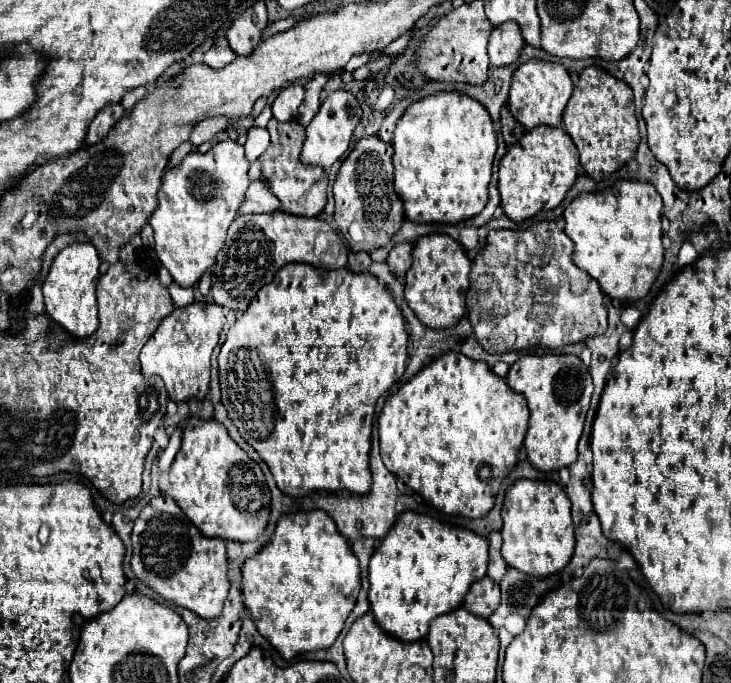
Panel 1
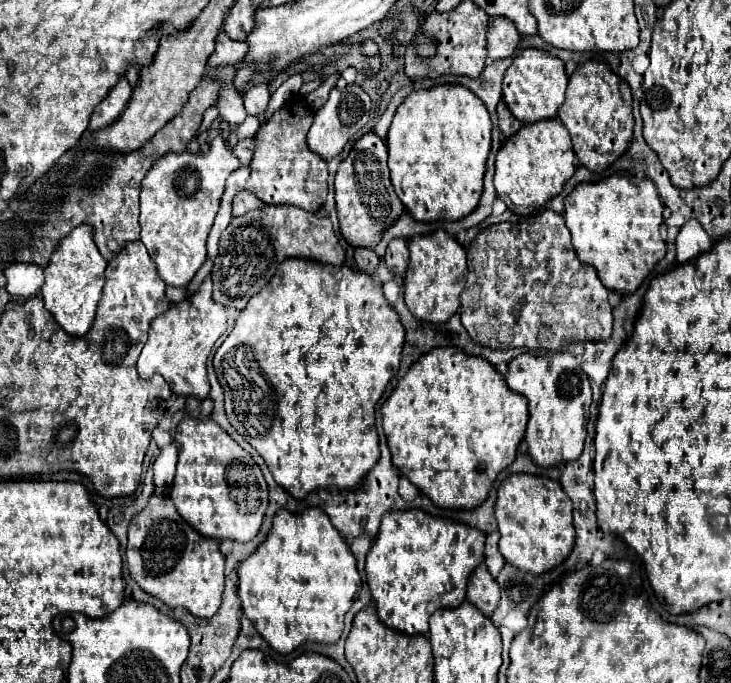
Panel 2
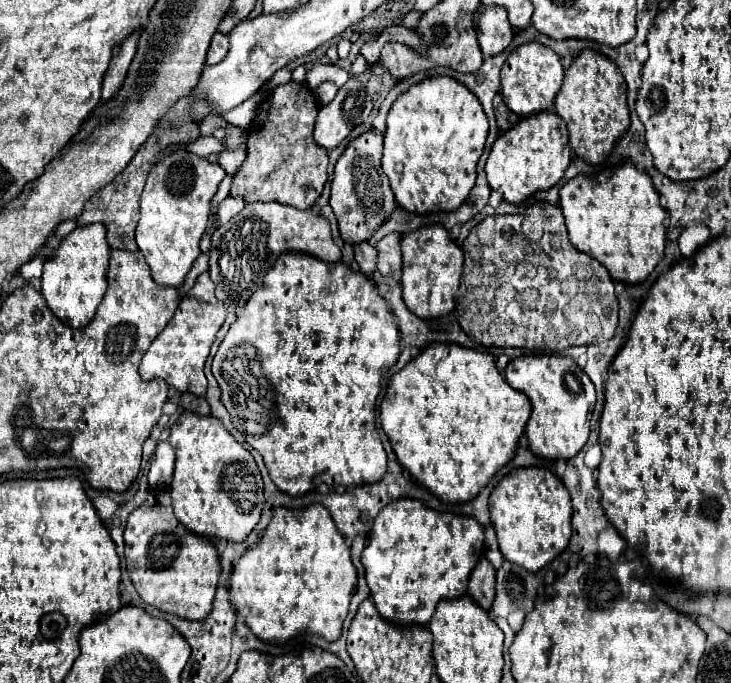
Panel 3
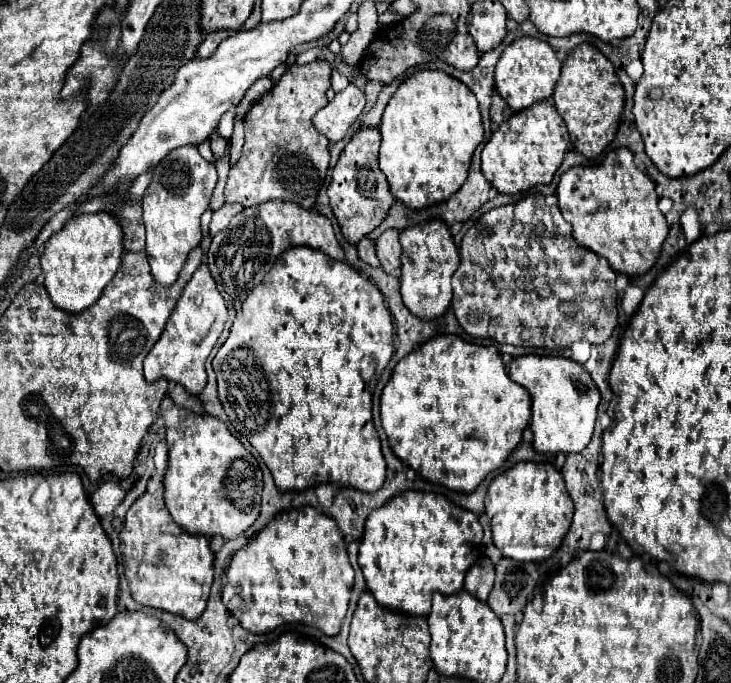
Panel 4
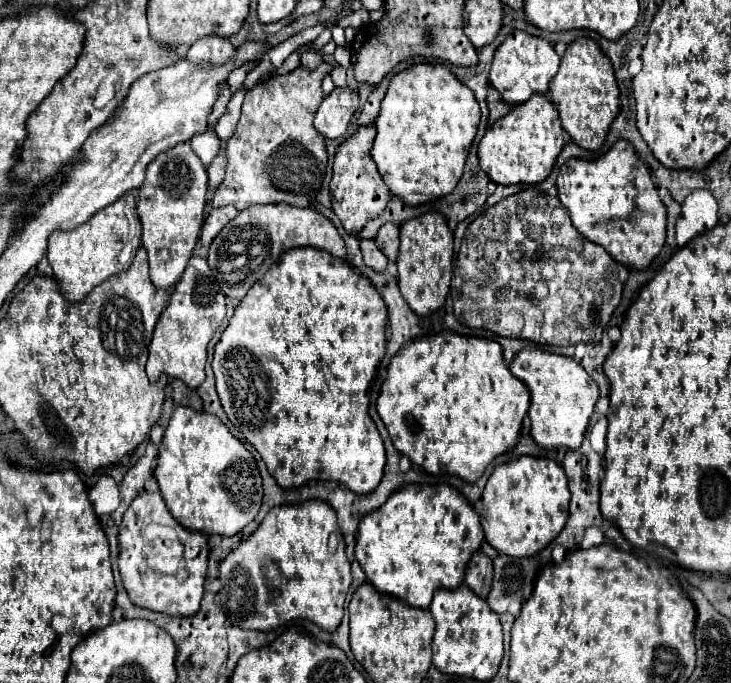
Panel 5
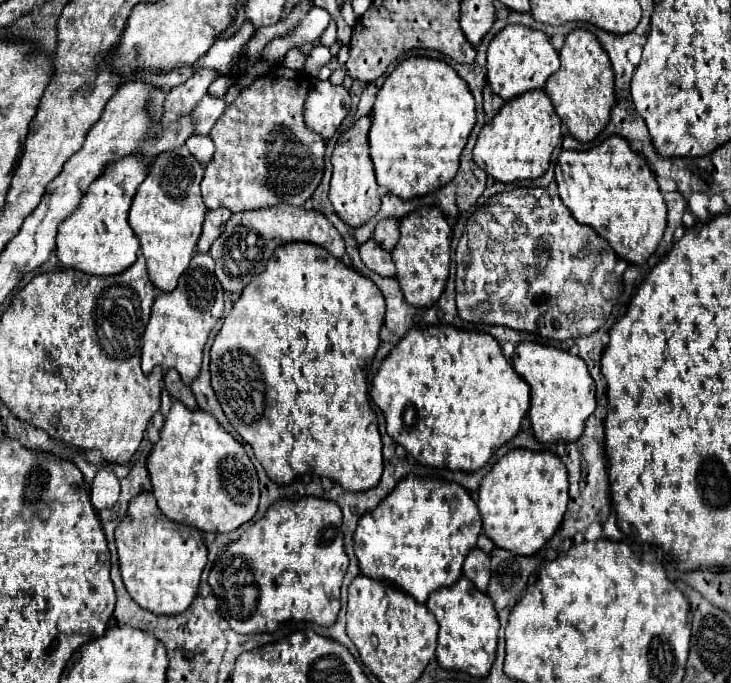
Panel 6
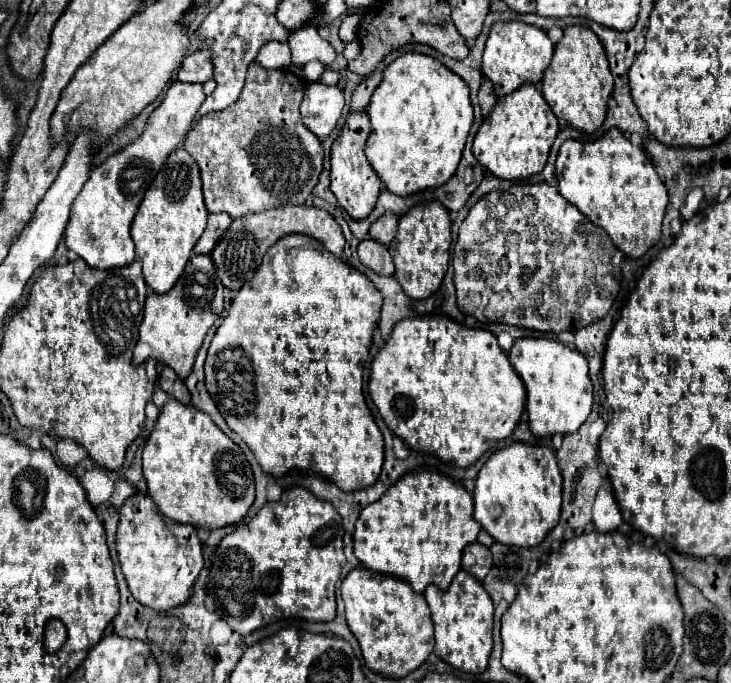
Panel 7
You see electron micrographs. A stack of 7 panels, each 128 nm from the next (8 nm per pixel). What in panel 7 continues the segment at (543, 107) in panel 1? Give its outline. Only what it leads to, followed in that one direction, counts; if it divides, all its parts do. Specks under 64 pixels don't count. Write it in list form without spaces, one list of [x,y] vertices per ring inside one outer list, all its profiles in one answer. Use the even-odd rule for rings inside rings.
[[[494,22],[484,48],[482,72],[494,84],[494,92],[498,96],[506,96],[526,82],[540,82],[544,68],[552,60],[552,52],[554,44],[544,30],[526,22]]]

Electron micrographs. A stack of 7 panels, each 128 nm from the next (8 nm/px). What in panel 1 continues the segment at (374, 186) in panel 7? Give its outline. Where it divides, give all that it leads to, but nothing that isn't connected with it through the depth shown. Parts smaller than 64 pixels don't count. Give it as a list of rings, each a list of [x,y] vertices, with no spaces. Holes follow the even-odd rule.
[[[368,136],[360,140],[348,158],[342,162],[342,168],[334,182],[334,198],[336,212],[334,220],[338,230],[344,234],[346,242],[356,252],[372,252],[390,242],[390,238],[398,232],[404,220],[404,202],[396,196],[392,186],[392,146],[382,142],[378,136]],[[352,222],[360,222],[364,230],[364,240],[354,242],[348,234],[348,226]]]

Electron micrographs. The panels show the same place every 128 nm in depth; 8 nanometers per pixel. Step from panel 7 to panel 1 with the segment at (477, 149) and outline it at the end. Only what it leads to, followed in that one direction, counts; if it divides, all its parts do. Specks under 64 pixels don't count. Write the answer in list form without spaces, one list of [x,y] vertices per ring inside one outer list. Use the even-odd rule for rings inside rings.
[[[538,126],[534,130],[528,130],[516,144],[508,148],[506,156],[500,160],[498,166],[498,192],[502,196],[504,214],[514,222],[522,222],[526,218],[532,218],[540,210],[552,210],[564,200],[566,192],[576,182],[576,178],[578,178],[578,150],[570,140],[570,136],[564,132],[564,128]]]

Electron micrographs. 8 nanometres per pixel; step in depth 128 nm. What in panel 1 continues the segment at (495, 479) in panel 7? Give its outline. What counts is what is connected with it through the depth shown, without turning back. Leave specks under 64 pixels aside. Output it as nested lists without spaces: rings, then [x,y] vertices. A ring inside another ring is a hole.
[[[516,480],[504,494],[502,506],[502,558],[508,566],[544,578],[562,570],[574,552],[574,524],[564,488],[544,480]]]

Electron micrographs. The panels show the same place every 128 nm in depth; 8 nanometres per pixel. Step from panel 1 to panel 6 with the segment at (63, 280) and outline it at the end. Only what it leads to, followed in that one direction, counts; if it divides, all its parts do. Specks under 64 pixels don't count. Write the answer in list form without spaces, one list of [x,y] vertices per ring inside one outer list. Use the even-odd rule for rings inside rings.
[[[124,156],[120,162],[116,160],[106,166],[104,174],[100,174],[82,196],[80,206],[58,226],[56,254],[62,266],[72,266],[96,276],[112,276],[134,264],[140,244],[128,224],[128,210],[146,176],[148,166],[140,156]]]

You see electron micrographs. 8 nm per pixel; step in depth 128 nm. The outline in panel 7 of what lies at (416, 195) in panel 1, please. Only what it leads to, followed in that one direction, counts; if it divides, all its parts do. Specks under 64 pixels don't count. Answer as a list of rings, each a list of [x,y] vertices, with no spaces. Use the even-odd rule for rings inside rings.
[[[418,52],[398,56],[384,68],[382,82],[374,90],[366,112],[372,126],[366,156],[386,190],[408,196],[426,188],[438,188],[452,178],[474,114],[468,86],[460,76],[448,72],[440,60]]]

